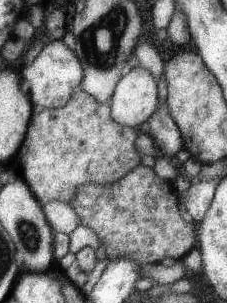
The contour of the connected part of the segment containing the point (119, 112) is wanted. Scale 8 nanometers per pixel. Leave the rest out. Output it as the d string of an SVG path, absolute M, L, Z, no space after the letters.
M140 66L127 68L109 100L114 121L135 129L154 116L157 103L154 74Z

